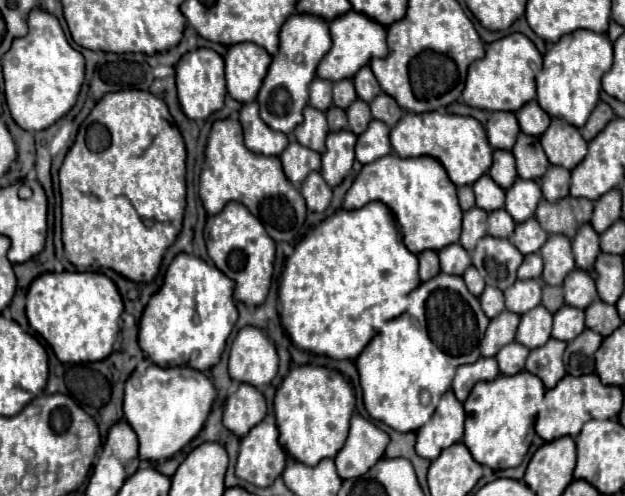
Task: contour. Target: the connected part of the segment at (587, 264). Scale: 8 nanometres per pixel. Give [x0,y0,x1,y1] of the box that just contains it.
[573,224,599,272]

